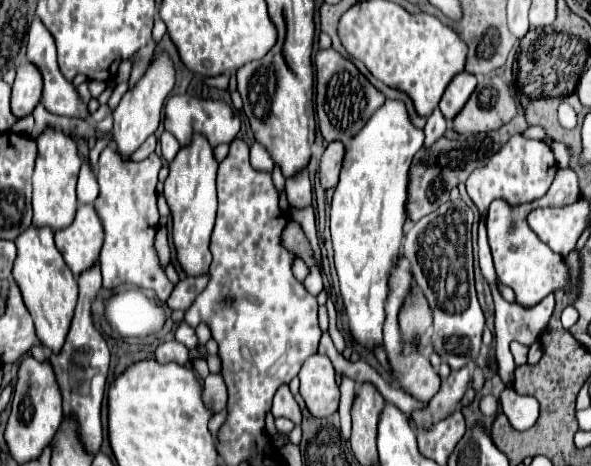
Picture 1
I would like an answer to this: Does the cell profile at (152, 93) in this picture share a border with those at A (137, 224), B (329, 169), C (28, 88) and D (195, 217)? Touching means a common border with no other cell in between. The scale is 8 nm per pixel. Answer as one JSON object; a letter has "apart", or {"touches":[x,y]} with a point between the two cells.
{"A":{"touches":[120,156]},"B":"apart","C":"apart","D":"apart"}

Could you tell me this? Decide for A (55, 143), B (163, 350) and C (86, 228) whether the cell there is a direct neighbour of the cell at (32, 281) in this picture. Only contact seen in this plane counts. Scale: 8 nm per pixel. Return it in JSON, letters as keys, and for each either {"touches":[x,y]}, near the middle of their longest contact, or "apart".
{"A":{"touches":[43,225]},"B":"apart","C":{"touches":[62,256]}}

